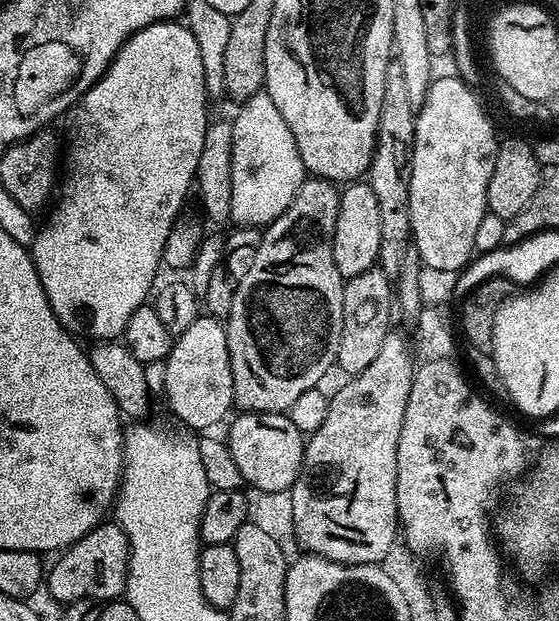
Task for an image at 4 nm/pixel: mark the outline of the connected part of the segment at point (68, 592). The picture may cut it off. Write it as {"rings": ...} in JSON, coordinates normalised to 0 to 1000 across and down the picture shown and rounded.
{"rings":[[[174,845],[163,858],[150,862],[136,876],[116,886],[104,900],[91,916],[88,911],[79,929],[79,945],[97,960],[98,969],[123,971],[157,961],[163,968],[188,971],[224,957],[233,919],[233,876],[216,845]]]}

